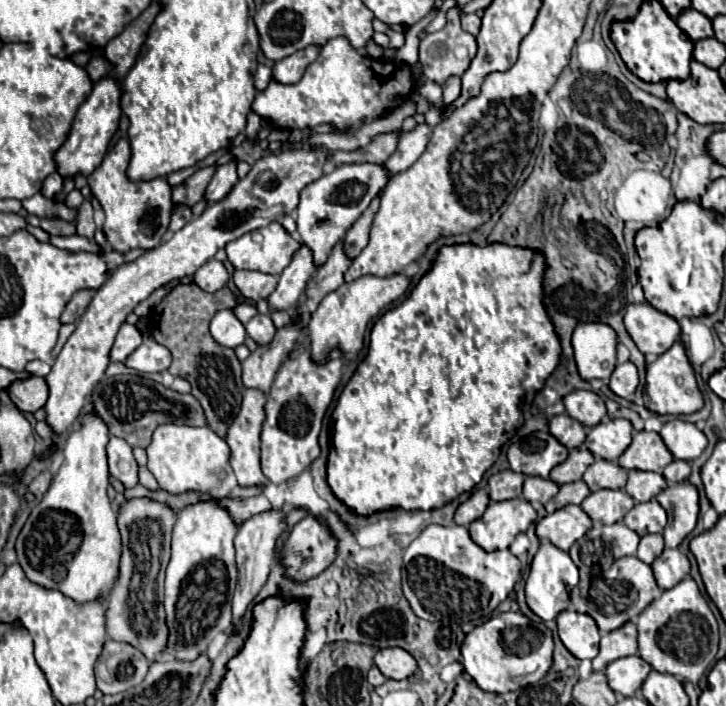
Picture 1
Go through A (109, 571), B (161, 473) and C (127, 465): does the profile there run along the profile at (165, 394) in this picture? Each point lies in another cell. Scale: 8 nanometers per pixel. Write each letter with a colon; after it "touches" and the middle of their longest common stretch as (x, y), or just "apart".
A: touches (99, 418)
B: touches (174, 424)
C: touches (122, 438)

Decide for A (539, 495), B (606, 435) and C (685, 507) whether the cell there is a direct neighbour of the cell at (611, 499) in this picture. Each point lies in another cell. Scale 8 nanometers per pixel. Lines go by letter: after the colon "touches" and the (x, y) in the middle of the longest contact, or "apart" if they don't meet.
A: apart
B: apart
C: apart

